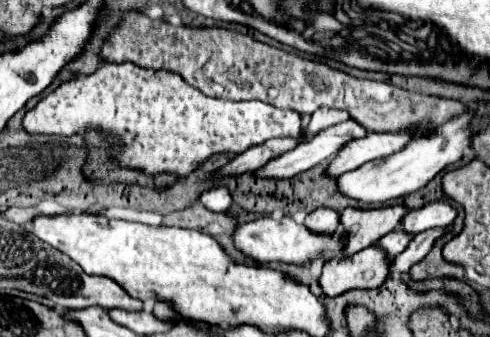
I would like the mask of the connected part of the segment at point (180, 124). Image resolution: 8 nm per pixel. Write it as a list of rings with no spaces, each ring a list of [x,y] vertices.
[[[130,61],[126,63],[106,63],[96,73],[84,79],[70,79],[58,85],[50,95],[42,97],[22,119],[22,127],[30,135],[58,135],[74,137],[80,133],[98,131],[100,139],[108,145],[112,161],[120,167],[140,169],[146,175],[172,173],[178,179],[186,179],[190,173],[202,169],[202,165],[216,153],[244,153],[246,149],[264,143],[272,137],[292,137],[304,139],[304,129],[300,125],[302,115],[294,109],[276,109],[262,101],[222,101],[212,99],[184,81],[174,71],[166,69],[144,69]]]

